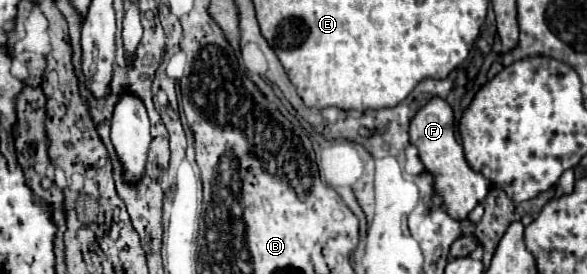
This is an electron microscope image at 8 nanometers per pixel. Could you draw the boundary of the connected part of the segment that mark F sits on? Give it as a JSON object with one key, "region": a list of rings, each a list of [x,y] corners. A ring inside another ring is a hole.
{"region":[[[434,96],[420,112],[416,112],[410,122],[410,142],[418,148],[420,160],[432,174],[434,190],[442,196],[442,204],[450,218],[464,220],[486,198],[490,186],[480,172],[472,172],[472,168],[468,168],[462,146],[454,136],[454,116],[446,100]]]}

